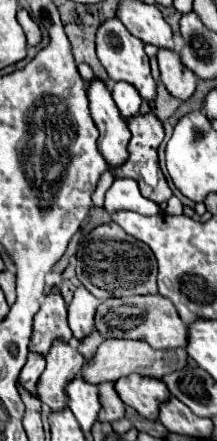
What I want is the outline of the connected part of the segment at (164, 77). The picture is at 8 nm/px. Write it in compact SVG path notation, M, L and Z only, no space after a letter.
M158 51L158 65L160 65L160 81L168 89L172 97L178 101L188 101L196 89L196 75L182 67L176 51Z

